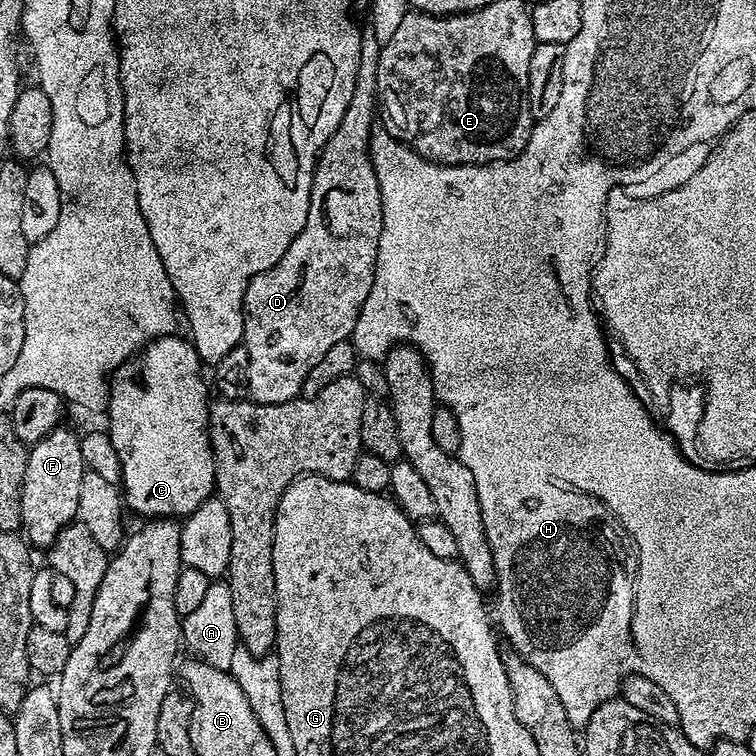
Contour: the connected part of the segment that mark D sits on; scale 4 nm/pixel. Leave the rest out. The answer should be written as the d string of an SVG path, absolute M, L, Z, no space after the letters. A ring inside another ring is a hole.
M371 26L365 27L360 34L360 57L358 58L358 74L354 82L354 94L350 96L350 106L346 106L346 114L342 114L342 122L338 122L338 130L334 130L334 134L330 134L330 138L326 142L326 146L320 151L320 156L316 159L316 173L312 179L312 189L310 190L310 210L306 214L306 226L302 226L302 230L290 242L290 246L286 250L286 254L282 254L282 258L278 258L278 262L274 262L274 266L270 266L270 270L266 270L262 274L258 274L246 286L246 294L244 295L244 339L242 347L246 350L246 354L250 358L250 386L248 387L248 396L255 400L257 404L281 404L287 400L295 400L304 391L304 383L310 374L310 370L314 370L314 366L318 366L318 362L322 362L322 357L326 354L326 350L331 350L332 347L338 346L338 342L348 340L351 337L354 326L358 322L358 314L362 303L362 284L360 288L360 272L369 271L370 268L370 242L374 242L382 234L382 194L378 190L378 178L374 174L374 166L372 165L372 155L368 152L368 142L374 131L374 123L378 118L378 97L376 95L376 79L378 78L378 58L380 57L381 42L375 36Z

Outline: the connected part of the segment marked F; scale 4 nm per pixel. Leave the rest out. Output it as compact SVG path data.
M67 426L56 428L29 447L26 478L22 478L20 522L23 535L33 549L47 549L63 528L77 519L78 493L82 491L85 471L80 436L72 433Z

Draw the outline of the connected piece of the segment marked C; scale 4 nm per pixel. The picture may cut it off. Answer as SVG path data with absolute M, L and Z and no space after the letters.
M180 334L171 336L159 336L158 339L145 344L132 359L120 365L110 377L108 389L108 425L106 431L110 442L114 442L114 450L118 450L118 462L122 462L122 500L129 509L131 507L144 518L187 518L202 502L206 502L213 495L216 486L216 459L212 453L212 442L208 439L208 410L210 407L210 395L208 388L204 385L204 376L200 373L202 358L196 352L191 339L180 337Z

